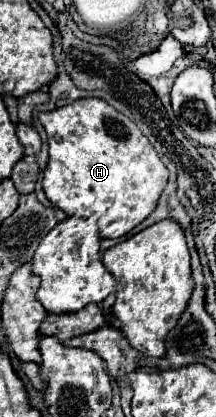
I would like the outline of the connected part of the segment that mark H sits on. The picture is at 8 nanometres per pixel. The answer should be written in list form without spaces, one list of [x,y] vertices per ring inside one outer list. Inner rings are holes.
[[[82,98],[52,112],[40,112],[38,120],[48,134],[50,152],[42,178],[42,188],[54,206],[62,208],[68,216],[96,222],[98,234],[105,232],[107,238],[111,239],[130,232],[154,210],[158,194],[162,194],[164,190],[168,170],[158,158],[154,146],[130,118],[126,118],[100,98]]]

